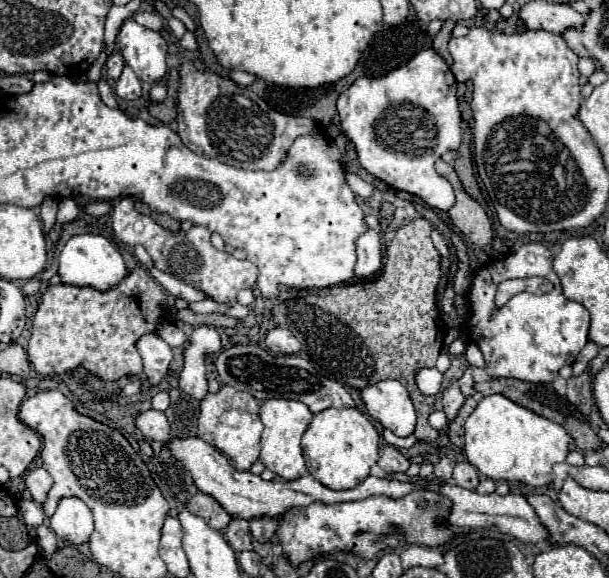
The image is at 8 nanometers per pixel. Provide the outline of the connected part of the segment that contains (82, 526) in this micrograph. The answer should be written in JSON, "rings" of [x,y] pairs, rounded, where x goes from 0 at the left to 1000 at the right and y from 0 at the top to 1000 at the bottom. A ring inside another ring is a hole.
{"rings":[[[108,858],[95,865],[92,886],[82,896],[82,913],[95,931],[115,941],[135,941],[148,931],[154,917],[154,900],[148,879],[125,858]]]}

